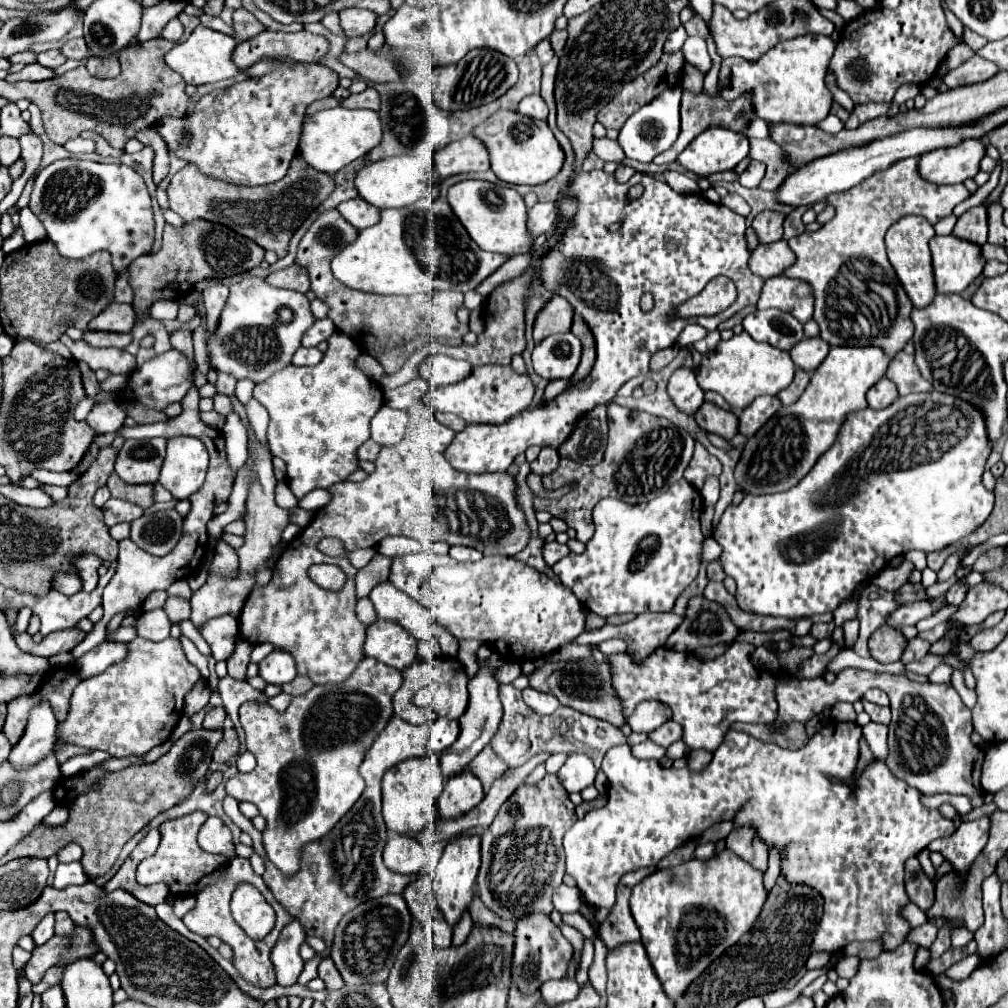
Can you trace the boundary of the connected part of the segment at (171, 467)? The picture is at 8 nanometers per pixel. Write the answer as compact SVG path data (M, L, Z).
M175 437L167 441L167 457L159 483L175 499L187 499L205 483L209 453L197 437Z

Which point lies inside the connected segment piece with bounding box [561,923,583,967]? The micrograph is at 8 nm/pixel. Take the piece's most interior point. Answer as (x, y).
(573, 936)

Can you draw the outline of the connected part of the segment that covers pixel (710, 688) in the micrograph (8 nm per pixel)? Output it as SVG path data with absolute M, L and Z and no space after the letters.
M733 643L721 657L699 661L693 655L659 647L641 663L637 663L629 653L609 655L607 661L611 665L611 685L627 719L637 703L663 701L671 707L673 721L683 727L683 741L691 751L715 751L723 743L731 723L763 721L769 725L777 719L775 687L779 681L789 681L789 675L755 667L751 661L753 651L755 645L751 643Z

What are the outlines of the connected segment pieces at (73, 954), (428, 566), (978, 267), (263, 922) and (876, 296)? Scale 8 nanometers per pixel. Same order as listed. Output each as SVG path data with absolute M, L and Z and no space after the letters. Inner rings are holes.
M75 927L75 935L71 939L55 935L45 945L35 947L29 963L21 969L21 973L35 985L49 967L67 965L73 963L75 959L93 957L95 953L97 949L95 945L91 945L91 933L87 933L87 929Z
M421 549L419 553L409 553L401 557L393 557L391 561L391 575L389 581L405 591L409 597L425 605L435 621L443 625L449 633L453 633L459 641L461 639L481 639L493 645L493 649L505 661L531 661L545 657L569 641L573 641L585 625L585 615L579 599L567 591L561 583L547 579L543 573L535 571L533 567L515 561L511 557L483 557L475 563L457 563L449 555L435 555L433 551Z
M935 235L929 245L937 293L961 293L981 275L985 259L981 257L979 245L953 235Z
M239 883L233 891L233 917L239 925L249 925L245 931L251 939L263 939L275 925L275 911L259 893L257 887Z
M907 157L899 163L887 167L887 171L877 171L863 179L859 185L843 191L831 193L827 203L835 207L835 217L813 233L801 233L789 239L789 247L797 255L797 261L785 269L787 277L807 281L815 291L815 315L821 329L821 339L831 347L835 345L879 345L885 353L895 355L913 337L911 323L911 301L903 291L899 279L885 253L885 231L899 221L903 215L921 215L929 223L937 223L953 213L953 207L967 199L967 189L963 183L957 185L935 185L919 177L919 159ZM851 259L865 263L869 273L859 273ZM883 291L895 293L897 301L885 301Z

